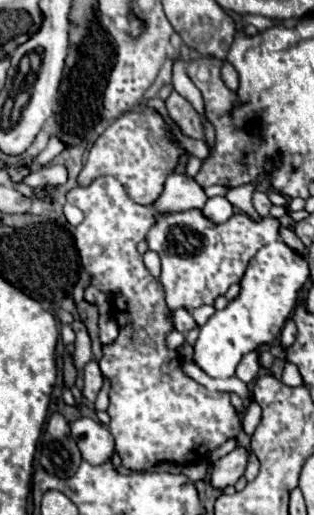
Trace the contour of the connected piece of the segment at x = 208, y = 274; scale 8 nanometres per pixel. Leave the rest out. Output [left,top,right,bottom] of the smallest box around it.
[146,209,278,311]

